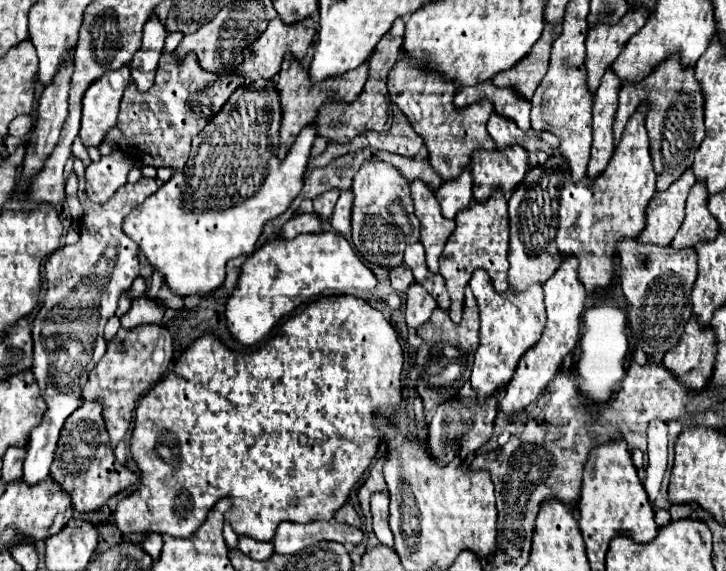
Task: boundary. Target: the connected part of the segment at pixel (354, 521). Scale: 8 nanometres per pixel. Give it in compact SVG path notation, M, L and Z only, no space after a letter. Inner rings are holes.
M352 505L340 507L340 511L336 511L334 519L336 519L336 521L342 521L342 523L348 523L348 525L360 527L360 517L358 517L358 513L356 513L356 509L354 509Z

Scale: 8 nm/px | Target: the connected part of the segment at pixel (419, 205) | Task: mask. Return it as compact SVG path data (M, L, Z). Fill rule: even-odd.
M422 179L412 181L412 199L414 213L420 219L420 243L426 249L426 265L430 271L438 271L438 257L456 225L452 219L444 219L434 191Z

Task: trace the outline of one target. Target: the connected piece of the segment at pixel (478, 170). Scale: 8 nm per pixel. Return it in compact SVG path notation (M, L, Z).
M504 147L504 151L474 151L472 155L474 199L484 201L494 189L510 193L520 185L528 169L528 153L524 147Z

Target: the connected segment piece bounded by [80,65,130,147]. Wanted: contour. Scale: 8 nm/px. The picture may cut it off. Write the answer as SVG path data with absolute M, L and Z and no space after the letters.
M124 65L120 71L104 73L88 91L84 93L82 107L82 127L80 137L82 143L100 145L106 133L118 123L118 107L122 101L124 89L130 85L130 67Z

